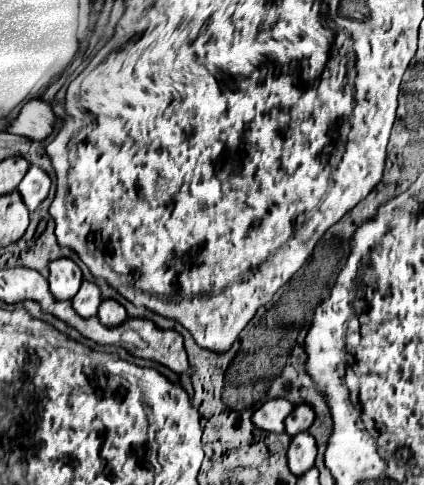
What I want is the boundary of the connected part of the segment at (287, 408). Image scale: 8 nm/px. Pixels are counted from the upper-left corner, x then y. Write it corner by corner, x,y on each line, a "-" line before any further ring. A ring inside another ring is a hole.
277,398
277,400
269,400
265,404
261,404
253,416
251,416
251,422
261,428
261,430
267,430
267,432
283,432
285,426
283,426
283,420
291,414
293,410
293,404
283,400
283,398

